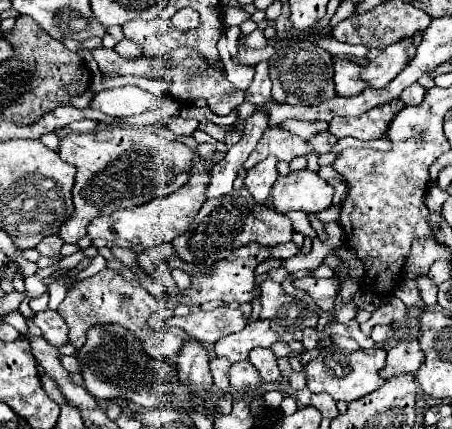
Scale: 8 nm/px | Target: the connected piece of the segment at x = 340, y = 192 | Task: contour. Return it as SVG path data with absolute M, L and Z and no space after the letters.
M330 179L327 181L330 185L332 185L335 189L335 193L333 196L333 205L340 205L347 195L347 187L344 183L337 179Z

